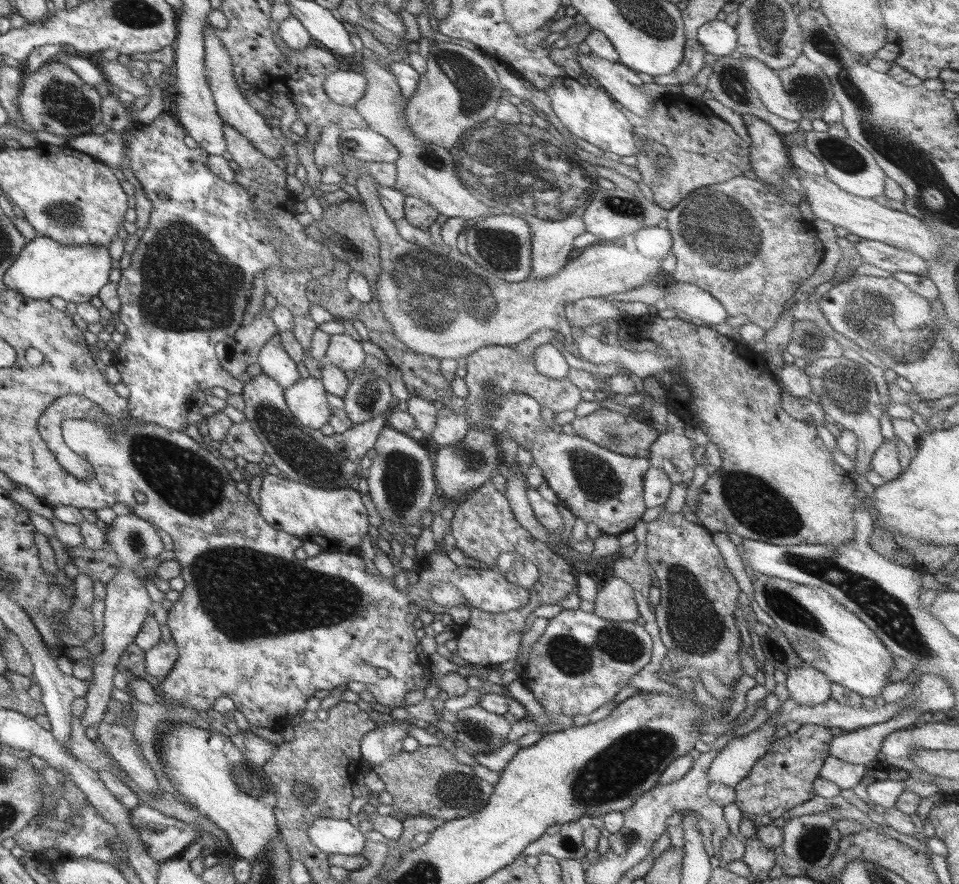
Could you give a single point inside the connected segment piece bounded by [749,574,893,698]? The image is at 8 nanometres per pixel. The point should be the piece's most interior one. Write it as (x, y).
(824, 635)

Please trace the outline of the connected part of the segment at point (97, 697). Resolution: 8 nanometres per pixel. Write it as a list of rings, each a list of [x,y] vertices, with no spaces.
[[[131,512],[117,516],[111,524],[107,524],[105,536],[107,536],[105,544],[111,546],[109,550],[117,558],[117,572],[105,584],[105,596],[103,596],[105,610],[103,610],[103,632],[101,632],[103,652],[99,656],[91,658],[93,660],[93,678],[91,678],[87,694],[85,694],[85,710],[81,716],[77,716],[81,728],[95,728],[103,720],[105,706],[111,698],[111,690],[113,690],[111,684],[113,684],[113,676],[117,674],[119,656],[129,644],[133,644],[137,632],[141,630],[141,624],[145,622],[145,616],[153,614],[153,610],[157,606],[147,596],[145,584],[141,584],[141,580],[137,578],[137,566],[141,566],[141,562],[151,560],[151,558],[163,558],[163,554],[165,554],[161,540],[159,540],[157,532],[151,528],[151,524]]]

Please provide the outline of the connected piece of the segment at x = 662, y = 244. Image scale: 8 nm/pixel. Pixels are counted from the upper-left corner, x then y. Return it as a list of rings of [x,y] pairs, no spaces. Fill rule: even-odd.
[[[661,226],[641,228],[633,236],[633,244],[635,244],[635,252],[645,256],[645,260],[657,260],[657,262],[661,262],[671,252],[673,238]]]

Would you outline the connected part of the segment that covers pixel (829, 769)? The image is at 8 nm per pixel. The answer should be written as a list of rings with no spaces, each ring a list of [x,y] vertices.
[[[827,756],[819,770],[819,778],[837,784],[841,790],[851,790],[863,776],[865,764],[849,764],[835,756]]]

